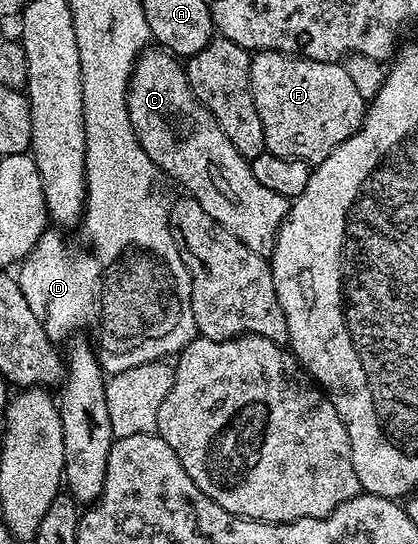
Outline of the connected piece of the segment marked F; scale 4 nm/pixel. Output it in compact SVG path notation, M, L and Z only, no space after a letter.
M255 52L251 55L250 89L256 102L256 114L260 114L264 126L266 151L280 158L306 160L311 166L328 158L336 146L358 133L368 107L367 100L360 98L352 78L348 78L348 70L341 63L305 60L303 56L287 56L285 52Z

